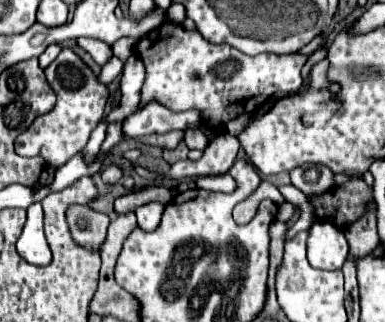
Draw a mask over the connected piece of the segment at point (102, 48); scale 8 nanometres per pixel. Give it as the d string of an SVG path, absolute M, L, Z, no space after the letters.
M78 39L78 45L82 49L86 49L90 53L92 59L98 63L98 65L106 65L108 63L109 57L109 45L103 41L98 41L98 39Z

